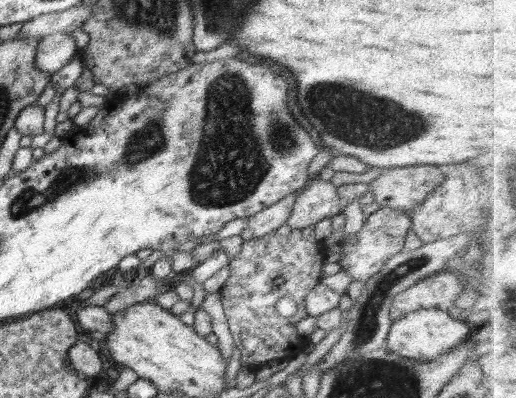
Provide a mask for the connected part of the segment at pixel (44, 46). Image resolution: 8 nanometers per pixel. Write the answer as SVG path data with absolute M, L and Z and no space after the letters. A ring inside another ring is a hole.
M55 33L44 36L38 43L36 68L52 75L64 67L80 50L69 33Z

